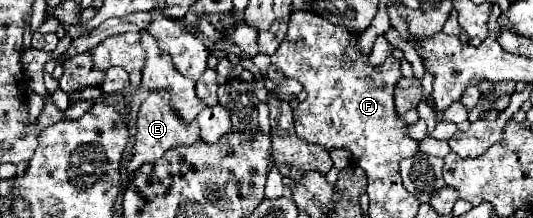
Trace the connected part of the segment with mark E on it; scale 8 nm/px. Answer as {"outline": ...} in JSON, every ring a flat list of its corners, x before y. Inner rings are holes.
{"outline":[[151,92,147,100,141,104,139,116,137,116,137,134,135,134,135,146,131,150,131,162,127,164,127,172,133,174,137,172,145,162,157,162,167,150,175,146,191,146,199,140,199,130,197,122,191,122,185,126,177,114,173,114,169,102,165,102,165,94,161,92]]}

